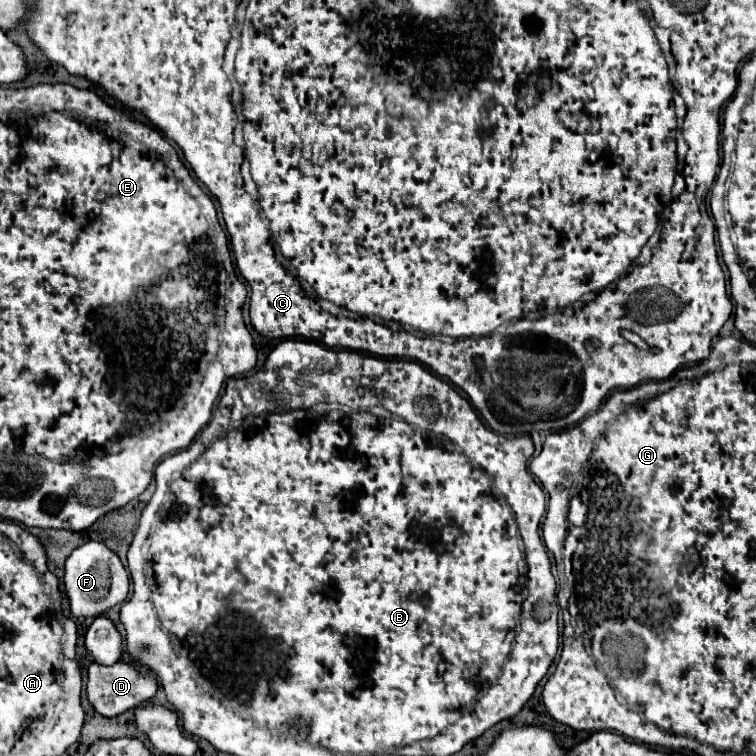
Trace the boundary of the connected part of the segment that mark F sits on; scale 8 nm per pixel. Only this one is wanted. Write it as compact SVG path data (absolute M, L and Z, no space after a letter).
M88 541L76 547L66 559L64 589L70 601L72 617L98 617L128 597L130 577L116 553L112 553L104 543Z

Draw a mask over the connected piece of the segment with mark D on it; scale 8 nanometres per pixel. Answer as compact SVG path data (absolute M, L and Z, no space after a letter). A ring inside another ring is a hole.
M118 661L110 667L92 663L88 667L88 683L86 683L88 701L104 717L118 717L118 715L126 713L128 709L136 709L136 707L148 703L156 695L156 689L158 689L156 677L152 673L140 673L140 669L134 667L132 663Z

